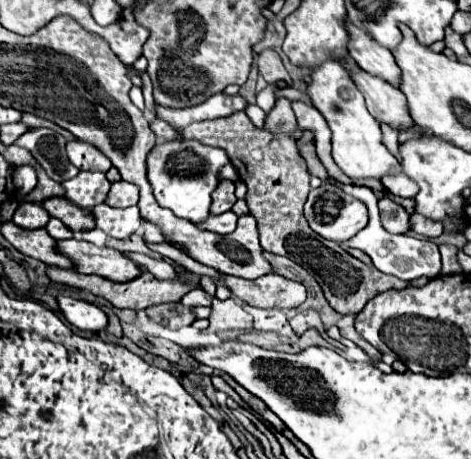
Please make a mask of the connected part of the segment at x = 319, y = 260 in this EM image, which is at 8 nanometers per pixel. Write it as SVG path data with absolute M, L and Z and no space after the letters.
M235 113L213 121L191 123L183 129L181 135L183 139L195 139L203 145L219 147L227 153L239 173L239 179L247 185L245 203L249 207L249 213L257 219L261 247L269 253L289 257L305 267L317 279L325 299L335 311L343 315L357 315L375 295L389 289L405 289L411 285L409 281L401 281L361 263L359 259L351 257L339 243L327 241L311 231L303 215L311 175L307 175L307 165L303 163L295 141L287 133L257 129L245 113Z

